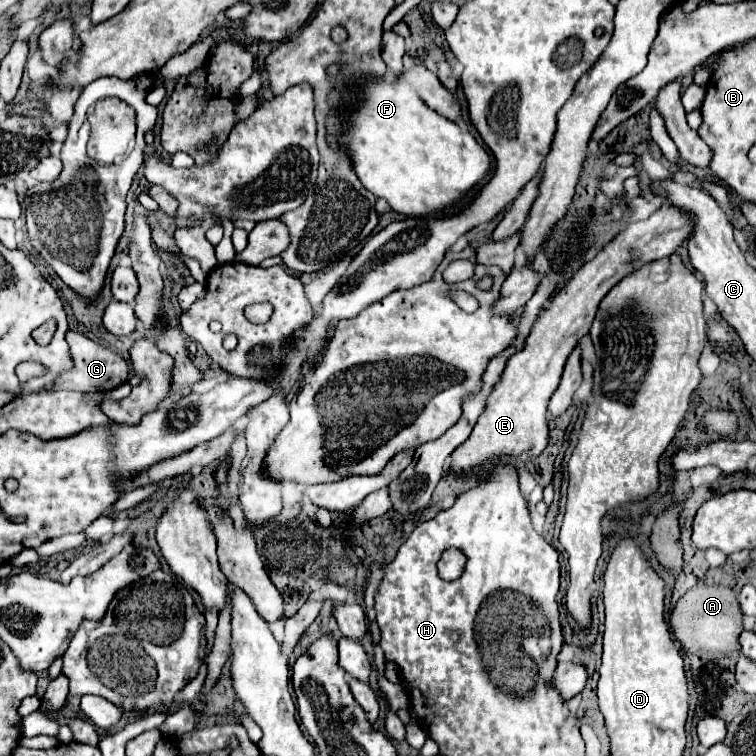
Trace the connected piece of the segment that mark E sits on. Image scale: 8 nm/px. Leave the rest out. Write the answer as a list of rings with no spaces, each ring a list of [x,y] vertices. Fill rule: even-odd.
[[[666,202],[650,218],[630,222],[614,240],[604,246],[602,252],[598,252],[598,256],[588,260],[546,304],[538,316],[538,322],[534,324],[534,330],[530,332],[530,338],[526,340],[524,350],[514,354],[514,358],[510,358],[506,364],[502,382],[492,390],[486,410],[478,418],[468,440],[452,454],[450,468],[454,472],[468,474],[474,470],[474,466],[494,462],[502,456],[518,456],[520,452],[528,452],[530,458],[538,456],[548,444],[548,400],[560,384],[566,358],[578,346],[580,338],[588,334],[600,300],[608,294],[610,286],[614,286],[618,278],[630,274],[630,270],[674,254],[692,236],[692,232],[692,214]]]

